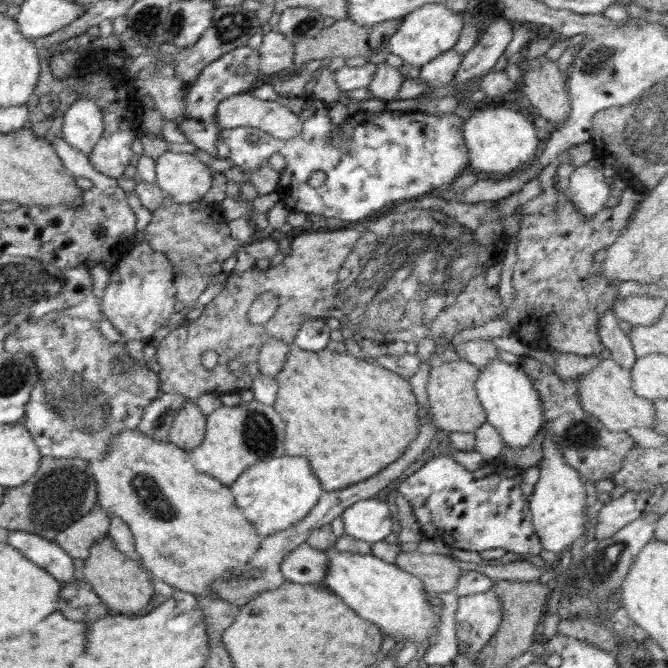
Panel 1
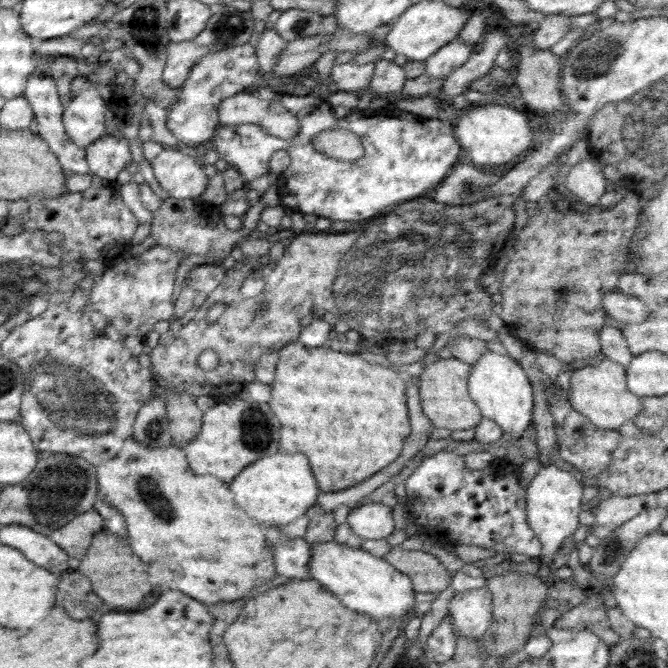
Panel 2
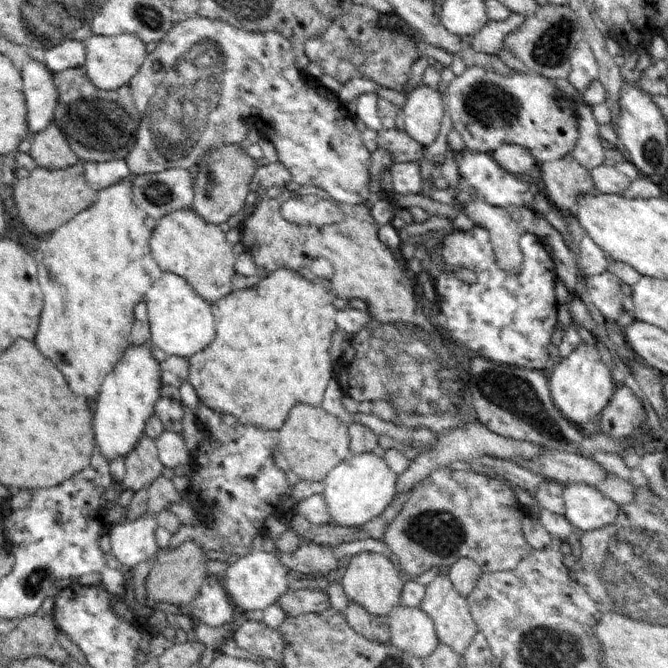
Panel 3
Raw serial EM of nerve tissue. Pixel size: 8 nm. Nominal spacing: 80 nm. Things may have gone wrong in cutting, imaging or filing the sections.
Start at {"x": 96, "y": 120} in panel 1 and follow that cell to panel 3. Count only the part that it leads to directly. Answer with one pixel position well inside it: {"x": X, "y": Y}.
{"x": 465, "y": 13}

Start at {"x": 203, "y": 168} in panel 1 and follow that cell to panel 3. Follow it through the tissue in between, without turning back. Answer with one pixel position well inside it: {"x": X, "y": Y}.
{"x": 421, "y": 116}

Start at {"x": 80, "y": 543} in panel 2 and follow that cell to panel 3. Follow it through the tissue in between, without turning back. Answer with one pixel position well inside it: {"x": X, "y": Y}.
{"x": 48, "y": 150}

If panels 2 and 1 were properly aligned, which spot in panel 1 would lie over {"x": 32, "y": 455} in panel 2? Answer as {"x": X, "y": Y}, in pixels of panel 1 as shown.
{"x": 32, "y": 455}

